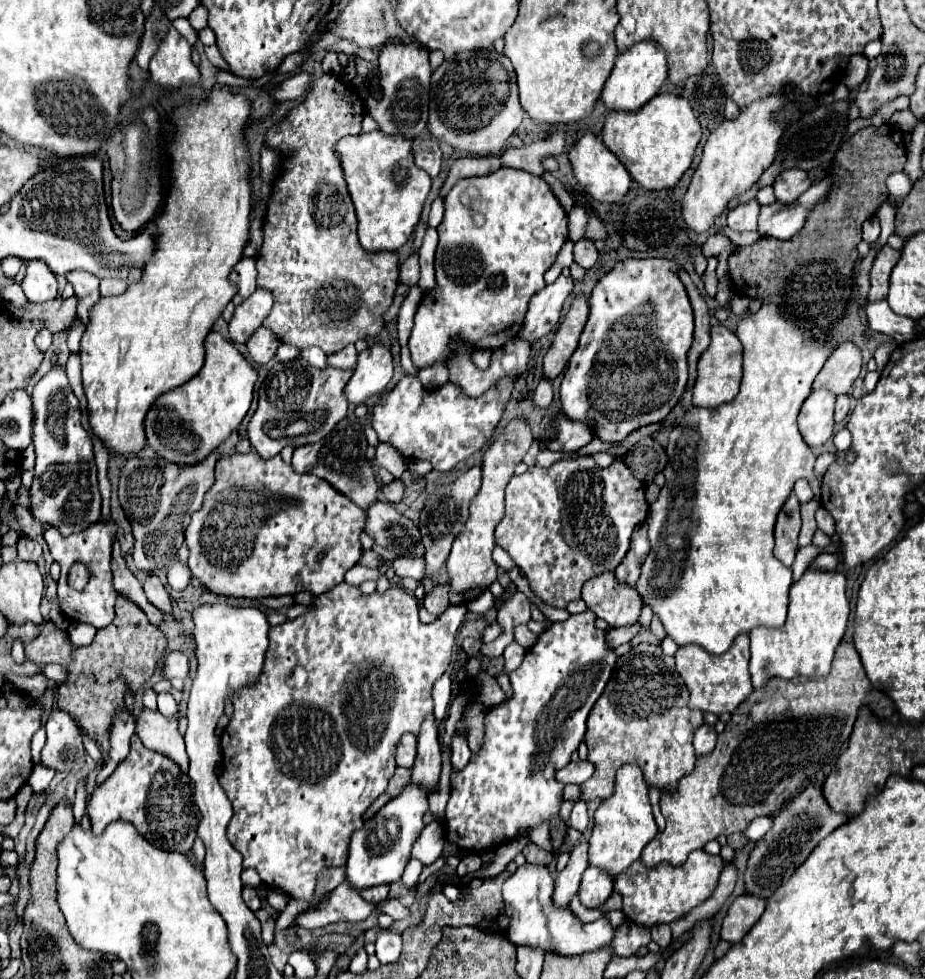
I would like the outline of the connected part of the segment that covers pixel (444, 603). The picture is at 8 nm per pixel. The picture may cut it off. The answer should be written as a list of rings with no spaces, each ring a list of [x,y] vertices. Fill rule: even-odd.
[[[439,583],[435,585],[427,595],[425,595],[425,609],[433,615],[441,615],[447,607],[449,607],[449,585],[447,583]]]

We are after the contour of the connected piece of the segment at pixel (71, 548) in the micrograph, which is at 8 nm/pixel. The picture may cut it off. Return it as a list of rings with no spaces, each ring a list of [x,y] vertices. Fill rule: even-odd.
[[[99,521],[91,525],[91,529],[85,529],[83,533],[75,533],[71,537],[63,537],[57,529],[47,527],[45,529],[45,541],[49,545],[49,551],[53,559],[61,565],[61,577],[59,577],[59,605],[61,611],[69,617],[69,621],[81,621],[89,623],[97,629],[109,625],[115,617],[115,599],[117,593],[111,585],[111,543],[117,535],[117,525],[113,521],[105,523]],[[73,563],[85,563],[89,569],[89,583],[82,591],[75,591],[69,587],[69,569]]]

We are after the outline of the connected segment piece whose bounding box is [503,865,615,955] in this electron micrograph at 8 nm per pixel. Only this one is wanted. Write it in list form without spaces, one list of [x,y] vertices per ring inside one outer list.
[[[523,865],[503,883],[505,913],[511,917],[507,939],[515,945],[541,947],[545,953],[555,951],[563,955],[579,955],[579,953],[595,951],[599,947],[611,947],[615,929],[611,927],[609,919],[599,917],[593,923],[579,921],[569,907],[565,909],[555,907],[553,887],[555,887],[555,879],[547,865]]]

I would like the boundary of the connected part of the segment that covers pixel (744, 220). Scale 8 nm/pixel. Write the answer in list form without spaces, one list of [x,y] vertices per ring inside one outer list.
[[[751,199],[747,203],[739,203],[737,207],[729,209],[729,215],[727,215],[727,225],[733,229],[733,231],[755,231],[757,229],[757,217],[759,217],[759,201],[757,199]]]

